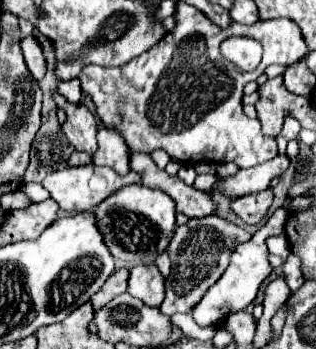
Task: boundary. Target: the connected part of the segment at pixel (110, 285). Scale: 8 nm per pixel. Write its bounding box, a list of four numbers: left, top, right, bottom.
[91,269,129,313]

